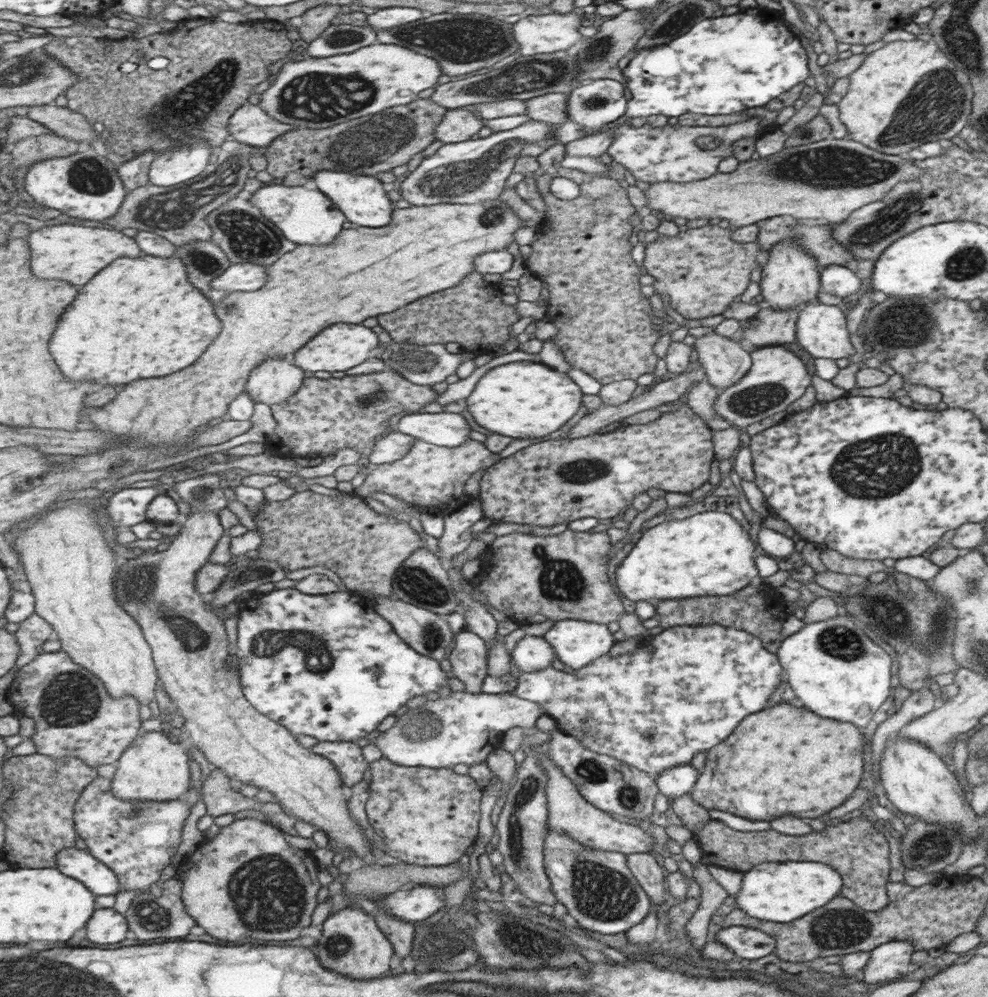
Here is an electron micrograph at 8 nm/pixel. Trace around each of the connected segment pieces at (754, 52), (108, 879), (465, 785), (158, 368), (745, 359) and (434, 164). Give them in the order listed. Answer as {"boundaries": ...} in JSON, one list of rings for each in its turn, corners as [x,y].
{"boundaries":[[[[755,7],[739,10],[733,16],[721,16],[709,24],[695,24],[685,36],[667,44],[637,49],[622,69],[633,102],[629,102],[629,118],[650,114],[679,117],[685,113],[705,116],[739,113],[751,106],[764,106],[781,92],[807,78],[807,56],[799,46],[797,36],[783,24],[782,12]]],[[[61,850],[57,854],[57,868],[62,874],[84,883],[97,896],[116,895],[121,891],[121,882],[114,870],[90,854],[89,850]]],[[[383,757],[369,764],[368,769],[371,774],[369,781],[371,791],[365,802],[365,814],[375,834],[381,832],[381,844],[387,856],[399,858],[405,864],[443,866],[455,863],[455,860],[463,856],[465,850],[473,844],[477,836],[481,792],[479,792],[479,786],[471,780],[469,775],[456,774],[447,768],[399,766]]],[[[143,254],[137,258],[127,258],[127,256],[117,258],[117,262],[113,262],[113,266],[107,266],[105,270],[101,270],[101,274],[97,274],[97,278],[93,278],[93,282],[89,282],[89,286],[83,286],[81,294],[77,296],[77,302],[73,302],[73,306],[69,306],[69,310],[65,312],[65,318],[61,318],[61,326],[57,328],[57,334],[53,336],[53,356],[57,358],[57,364],[61,366],[61,370],[65,370],[65,376],[69,376],[73,380],[81,380],[81,384],[89,384],[89,380],[97,380],[101,386],[105,386],[105,384],[125,386],[140,379],[167,376],[167,374],[179,372],[179,370],[191,366],[199,356],[203,357],[203,352],[219,338],[224,329],[224,323],[217,316],[216,303],[213,304],[213,302],[216,302],[216,299],[210,298],[200,288],[193,286],[188,275],[188,266],[176,254],[169,257]]],[[[712,332],[702,336],[695,335],[691,348],[693,352],[697,353],[696,365],[704,374],[706,382],[713,385],[717,390],[727,389],[729,386],[737,384],[736,382],[739,382],[752,367],[751,351],[730,337]]],[[[527,120],[511,130],[492,132],[487,138],[443,144],[430,156],[423,157],[420,164],[400,183],[401,198],[413,206],[445,203],[473,204],[483,200],[497,199],[504,186],[505,178],[511,174],[511,168],[518,157],[534,156],[537,158],[541,151],[555,145],[555,142],[549,138],[551,127],[553,124],[547,122]]]]}

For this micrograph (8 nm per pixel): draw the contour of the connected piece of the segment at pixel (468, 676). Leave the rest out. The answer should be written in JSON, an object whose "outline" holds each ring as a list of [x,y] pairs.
{"outline":[[[461,630],[457,633],[456,644],[449,650],[449,666],[453,676],[463,682],[466,693],[480,692],[482,680],[486,677],[486,646],[473,632]]]}

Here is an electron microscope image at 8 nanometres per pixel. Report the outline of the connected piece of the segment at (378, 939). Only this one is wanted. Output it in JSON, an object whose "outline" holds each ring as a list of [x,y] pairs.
{"outline":[[[346,906],[328,917],[322,924],[322,935],[317,944],[321,964],[345,972],[345,976],[349,974],[351,978],[375,978],[385,974],[391,952],[394,952],[391,946],[375,918],[357,906]]]}

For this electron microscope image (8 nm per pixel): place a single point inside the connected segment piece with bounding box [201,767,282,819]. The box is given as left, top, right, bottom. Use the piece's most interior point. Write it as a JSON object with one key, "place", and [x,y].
{"place":[221,800]}

